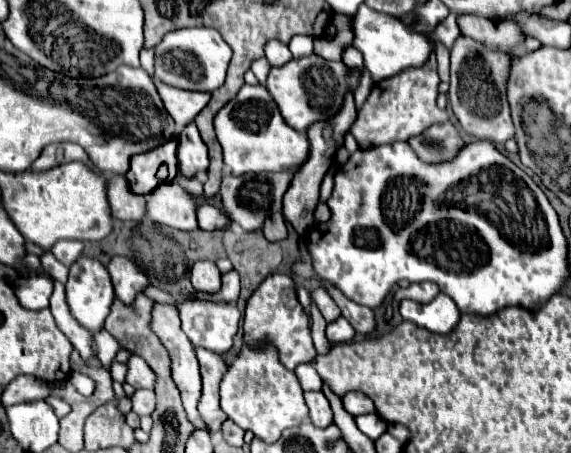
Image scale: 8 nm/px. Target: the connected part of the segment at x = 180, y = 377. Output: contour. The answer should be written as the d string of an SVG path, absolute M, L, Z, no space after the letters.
M156 303L154 307L154 333L158 333L160 341L166 345L168 353L170 353L170 359L172 359L172 377L174 377L174 383L182 395L182 403L184 403L184 409L186 409L186 415L188 419L194 423L194 427L202 429L206 425L202 425L202 419L198 417L198 409L196 409L196 403L198 403L198 393L202 389L202 383L200 383L200 369L198 369L198 359L196 359L196 353L194 353L194 345L190 343L190 339L186 337L186 333L180 329L180 321L178 321L178 311L174 311L174 307L170 305L160 305Z

